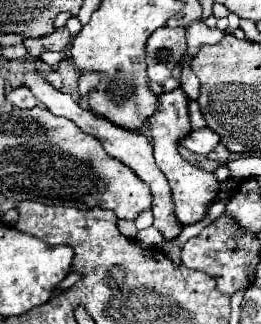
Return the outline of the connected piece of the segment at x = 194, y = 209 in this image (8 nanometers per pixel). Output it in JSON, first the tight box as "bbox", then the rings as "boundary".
{"bbox":[149,88,219,224],"boundary":[[[177,88],[177,90],[171,90],[167,94],[161,94],[159,108],[157,108],[155,114],[149,116],[149,124],[151,124],[151,138],[153,138],[155,162],[157,162],[159,170],[169,180],[169,186],[171,186],[171,192],[173,192],[173,208],[175,208],[177,220],[181,224],[199,222],[207,214],[207,208],[213,202],[213,198],[217,196],[219,182],[217,182],[217,178],[211,172],[205,172],[201,168],[191,166],[177,152],[179,138],[185,136],[187,130],[191,130],[189,114],[187,114],[187,96],[185,96],[185,92],[181,88]]]}

